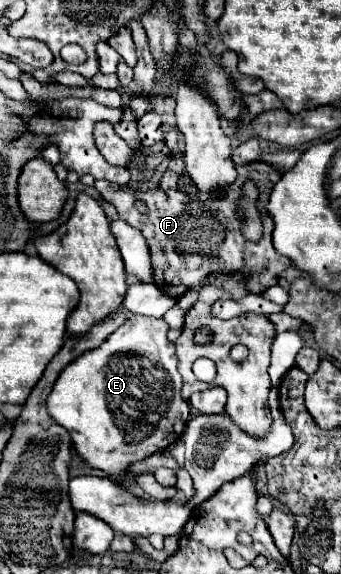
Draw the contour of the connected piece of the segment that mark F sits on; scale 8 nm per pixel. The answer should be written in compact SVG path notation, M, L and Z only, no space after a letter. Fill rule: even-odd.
M239 165L237 167L239 177L237 181L217 197L209 197L205 201L187 201L187 195L177 191L177 189L155 189L155 191L113 191L109 181L95 181L95 189L115 205L117 213L121 219L125 219L129 225L139 229L143 237L149 243L151 249L151 261L157 267L159 275L157 281L165 281L165 293L171 297L183 295L189 289L197 289L203 285L205 277L217 269L235 269L239 273L249 275L249 289L253 293L263 293L265 289L277 285L277 275L285 271L291 261L277 255L273 245L271 245L271 231L273 231L273 221L263 213L263 237L259 243L251 243L249 239L243 237L241 233L241 219L237 217L237 203L241 197L241 189L247 181L267 181L267 191L273 189L273 179L265 179L265 175L257 175L253 167ZM135 199L141 199L147 205L147 213L141 213L133 207Z

